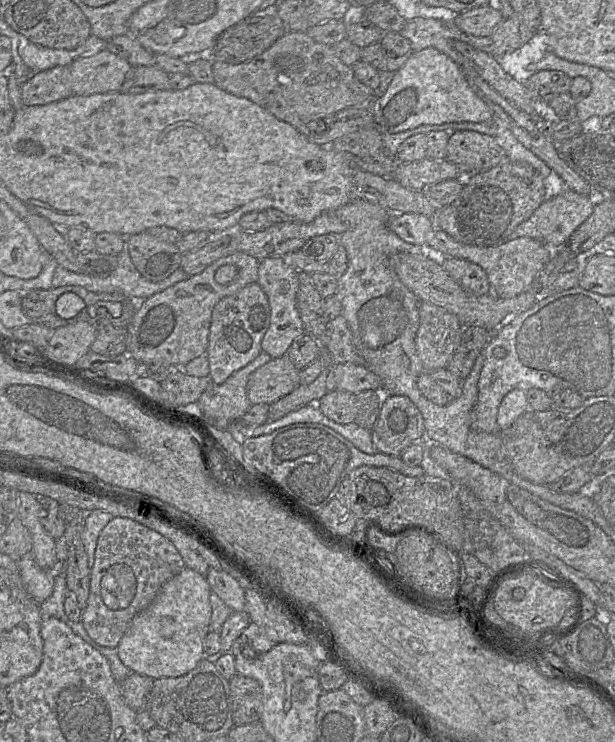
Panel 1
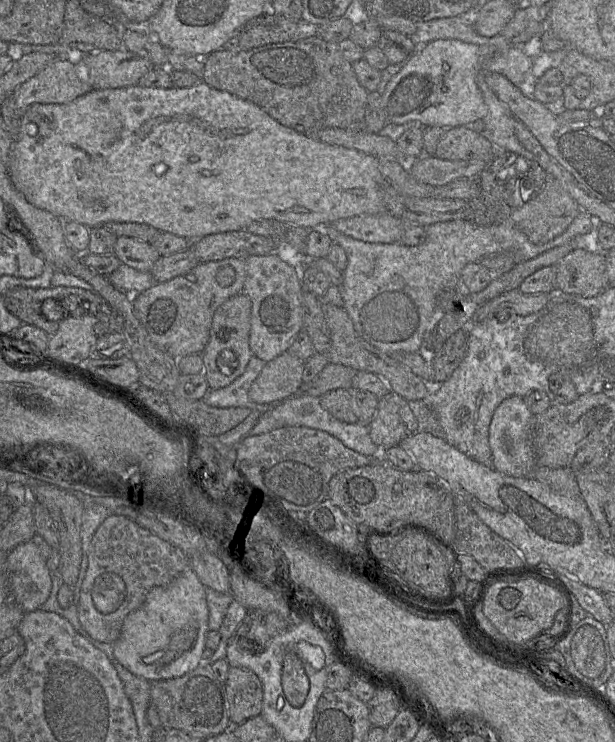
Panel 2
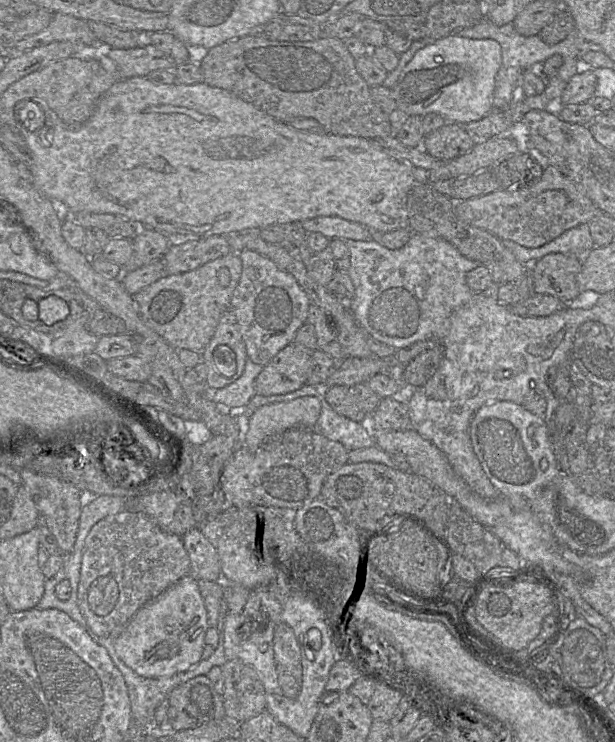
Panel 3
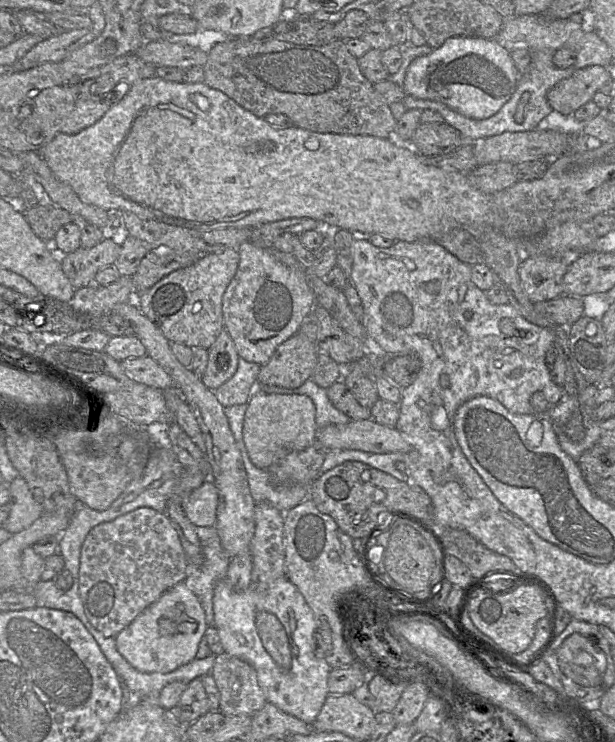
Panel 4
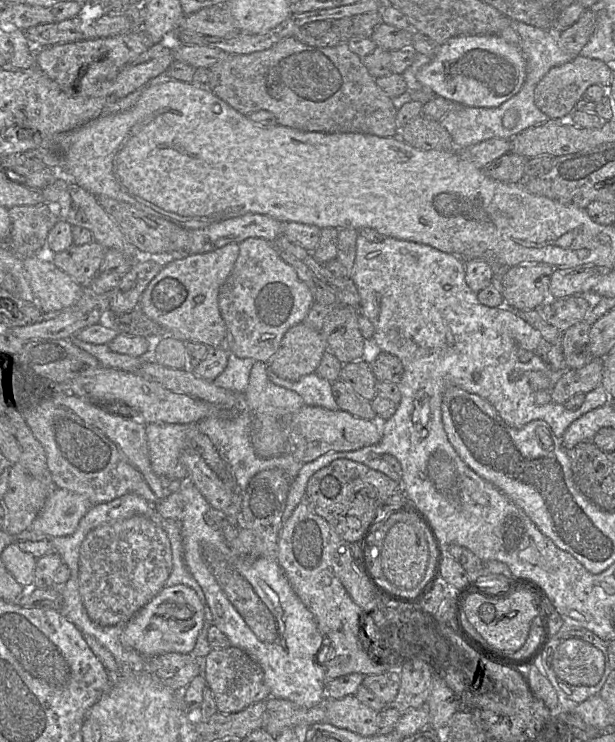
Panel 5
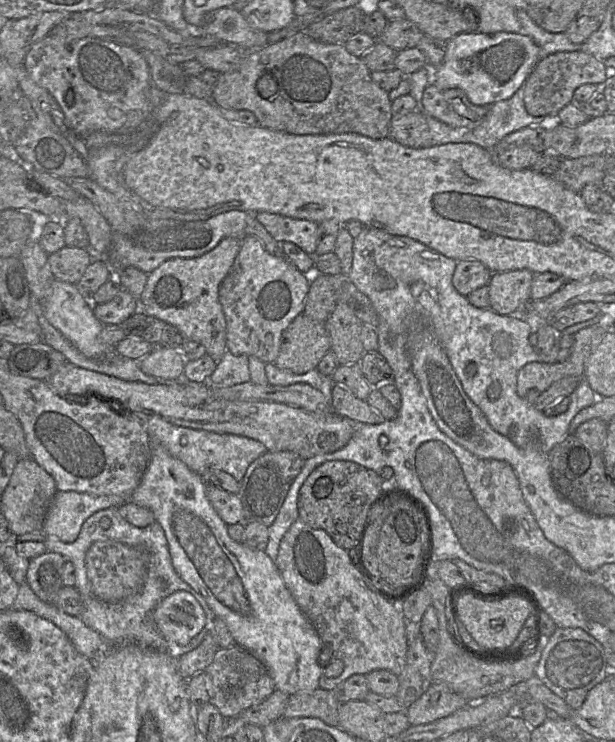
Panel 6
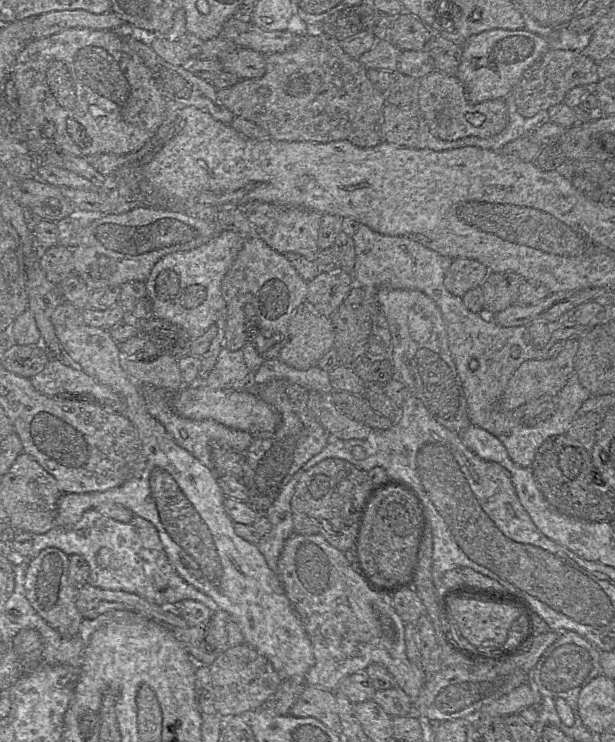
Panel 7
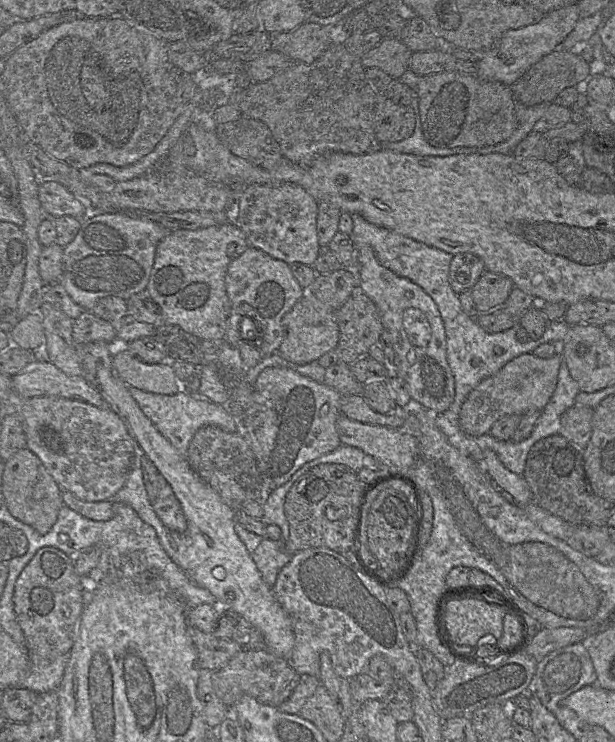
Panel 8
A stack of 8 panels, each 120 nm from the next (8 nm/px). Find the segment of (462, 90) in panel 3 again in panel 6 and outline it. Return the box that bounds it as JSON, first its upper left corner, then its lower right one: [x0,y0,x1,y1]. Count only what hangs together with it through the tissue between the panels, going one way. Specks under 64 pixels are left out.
[431,33,539,107]

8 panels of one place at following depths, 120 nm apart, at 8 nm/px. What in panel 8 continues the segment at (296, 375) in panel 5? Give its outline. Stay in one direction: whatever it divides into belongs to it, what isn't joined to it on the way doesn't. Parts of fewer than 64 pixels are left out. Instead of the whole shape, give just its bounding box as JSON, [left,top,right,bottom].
[277,292,339,364]

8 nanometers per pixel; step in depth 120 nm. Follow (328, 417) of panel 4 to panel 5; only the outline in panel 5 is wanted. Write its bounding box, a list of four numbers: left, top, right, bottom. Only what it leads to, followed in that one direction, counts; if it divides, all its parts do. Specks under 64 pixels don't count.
[268,369,340,410]

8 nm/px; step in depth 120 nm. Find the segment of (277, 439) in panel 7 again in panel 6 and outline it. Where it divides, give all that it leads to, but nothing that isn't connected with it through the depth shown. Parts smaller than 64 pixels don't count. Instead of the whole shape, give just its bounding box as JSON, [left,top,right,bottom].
[237,451,306,527]

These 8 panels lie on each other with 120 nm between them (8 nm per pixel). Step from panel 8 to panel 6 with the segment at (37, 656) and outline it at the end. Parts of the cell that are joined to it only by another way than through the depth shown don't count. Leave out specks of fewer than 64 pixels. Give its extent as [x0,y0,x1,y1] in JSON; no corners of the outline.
[26,552,65,603]

